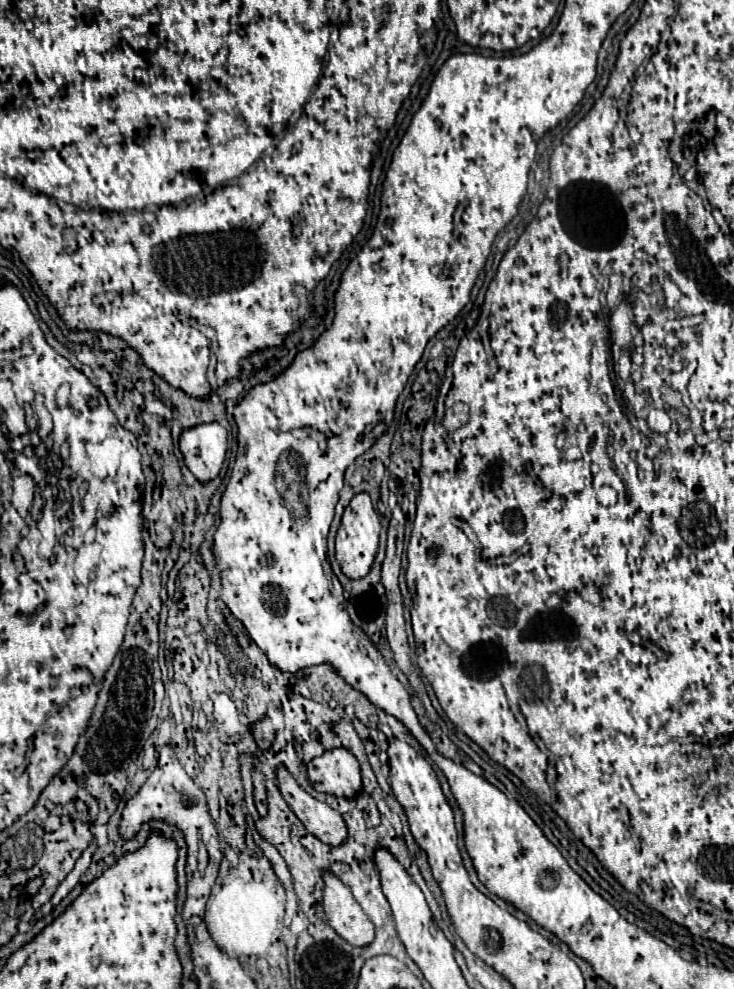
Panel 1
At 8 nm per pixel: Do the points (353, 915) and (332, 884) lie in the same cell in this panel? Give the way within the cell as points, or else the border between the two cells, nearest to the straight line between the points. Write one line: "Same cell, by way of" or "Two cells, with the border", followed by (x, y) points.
Same cell, by way of (341, 900)

